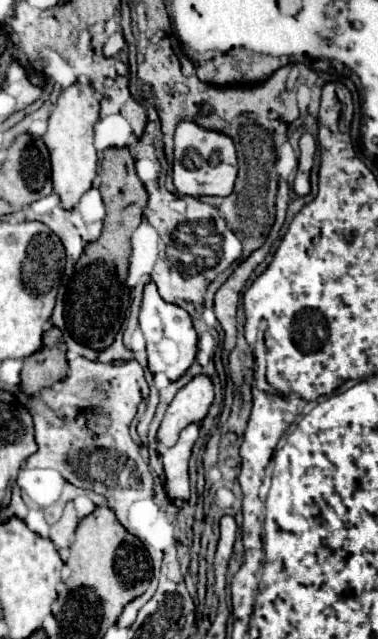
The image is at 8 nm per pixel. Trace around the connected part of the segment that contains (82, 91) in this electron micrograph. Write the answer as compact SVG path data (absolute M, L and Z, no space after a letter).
M79 84L65 88L55 108L49 116L47 132L43 134L43 140L51 154L51 178L53 178L53 190L61 196L61 204L65 208L77 206L81 196L91 188L93 178L97 176L97 150L93 146L93 126L99 120L99 100L91 88L91 84Z

